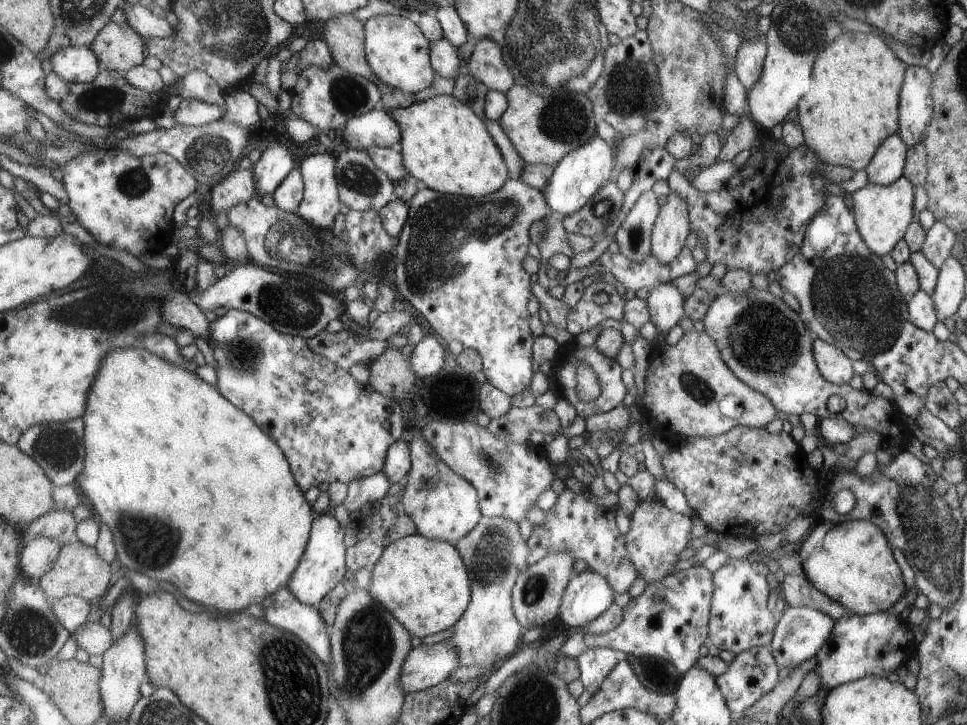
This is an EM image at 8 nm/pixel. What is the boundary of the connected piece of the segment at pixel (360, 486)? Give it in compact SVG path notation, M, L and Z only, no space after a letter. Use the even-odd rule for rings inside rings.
M383 471L364 479L354 480L348 484L347 496L343 504L353 517L360 509L359 505L385 497L389 486L391 486L391 482Z

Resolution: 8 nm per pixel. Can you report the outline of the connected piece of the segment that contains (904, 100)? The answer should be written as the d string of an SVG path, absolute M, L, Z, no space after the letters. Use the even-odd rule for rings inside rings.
M906 66L899 94L899 128L896 133L907 148L915 147L921 141L921 134L932 118L929 82L931 73L924 67Z

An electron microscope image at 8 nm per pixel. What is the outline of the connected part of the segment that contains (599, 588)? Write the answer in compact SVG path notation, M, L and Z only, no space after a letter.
M586 570L574 574L565 589L559 617L567 625L579 629L593 617L599 616L612 603L612 596L613 591L609 588L607 581L593 571Z

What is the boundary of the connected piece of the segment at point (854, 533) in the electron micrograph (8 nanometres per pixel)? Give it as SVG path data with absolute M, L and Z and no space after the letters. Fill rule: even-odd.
M853 519L840 523L819 521L814 524L811 532L798 547L798 555L802 562L803 575L810 583L831 600L838 602L847 612L856 615L868 615L869 613L883 612L890 609L893 602L903 596L903 580L897 562L893 560L893 554L887 546L886 536L881 534L881 529L863 519Z

